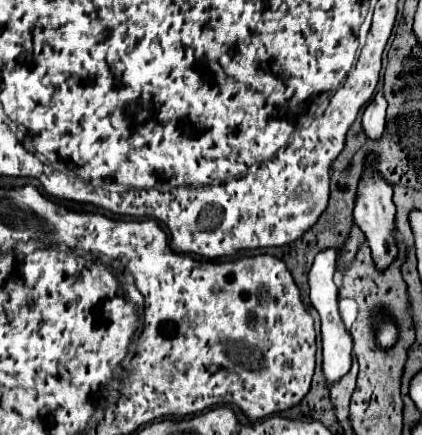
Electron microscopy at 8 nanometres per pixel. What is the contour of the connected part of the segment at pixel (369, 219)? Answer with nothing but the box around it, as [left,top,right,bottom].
[355,168,399,270]

